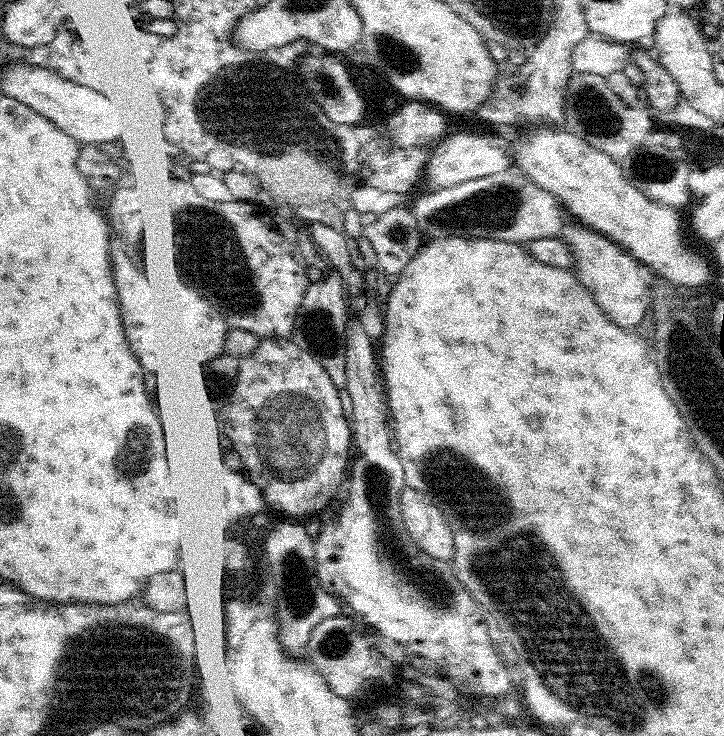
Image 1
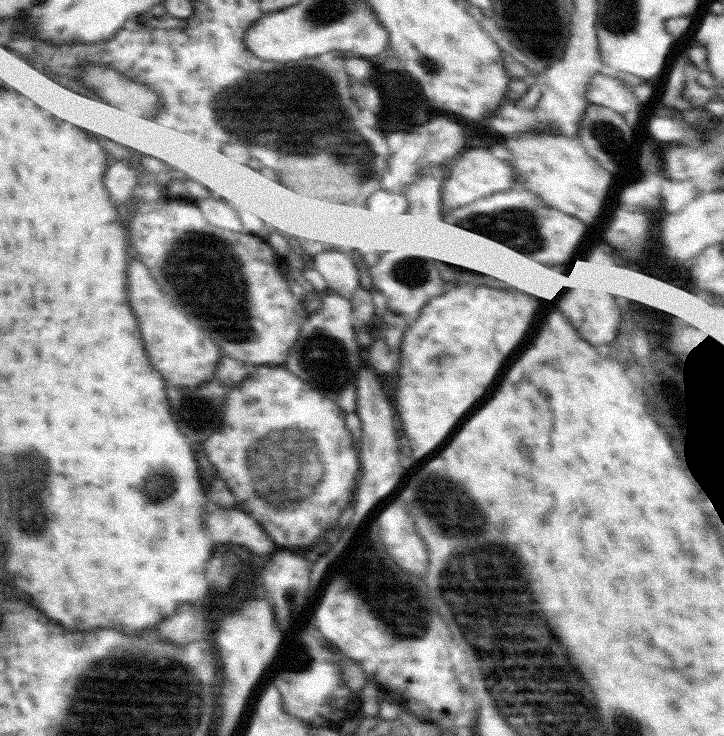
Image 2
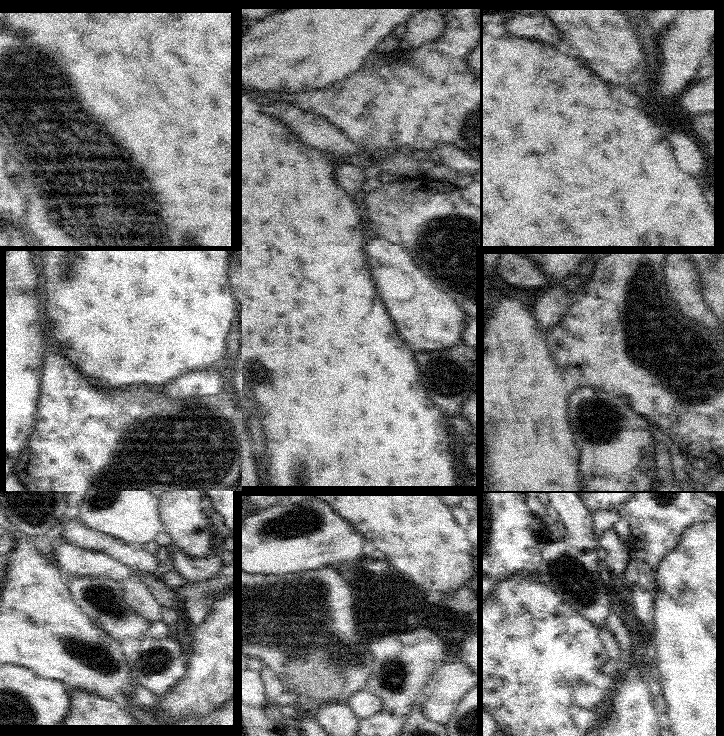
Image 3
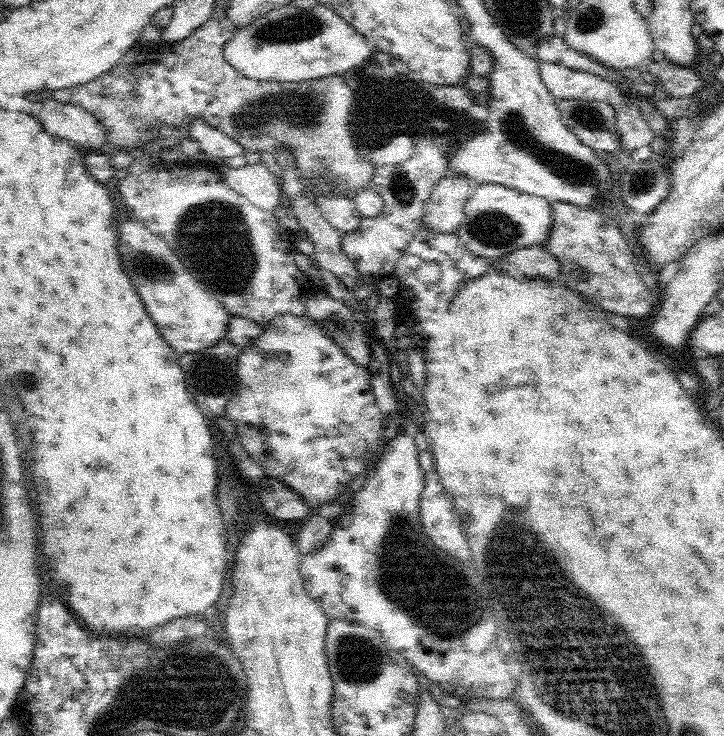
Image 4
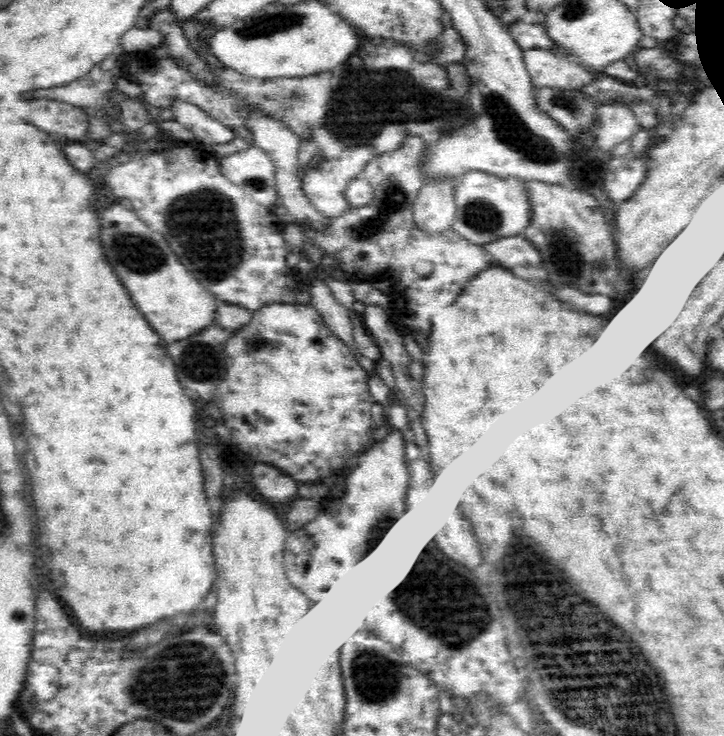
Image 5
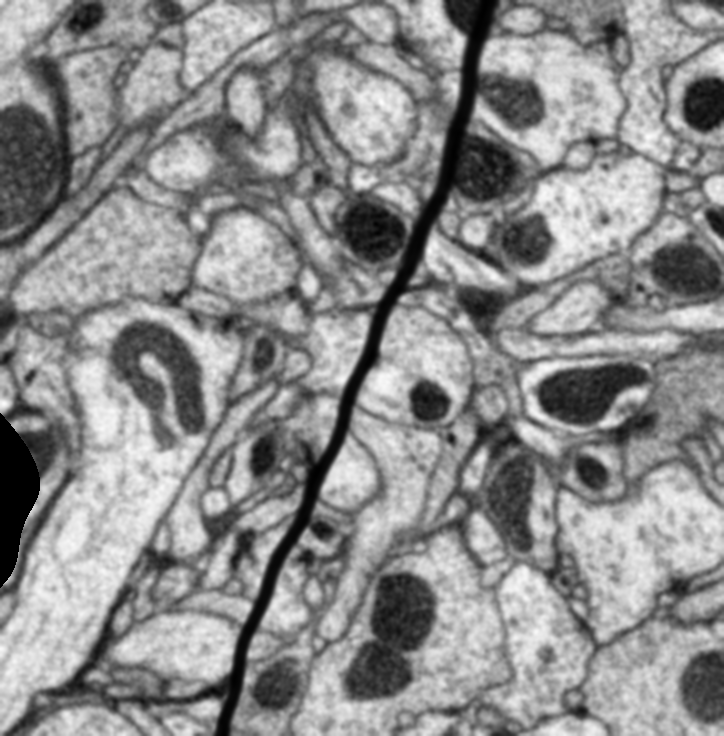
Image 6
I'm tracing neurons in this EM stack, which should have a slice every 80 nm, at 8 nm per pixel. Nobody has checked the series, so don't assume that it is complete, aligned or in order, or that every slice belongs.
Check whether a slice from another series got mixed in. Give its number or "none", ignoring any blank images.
6

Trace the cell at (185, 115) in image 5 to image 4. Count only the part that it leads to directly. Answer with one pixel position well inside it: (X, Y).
(211, 142)

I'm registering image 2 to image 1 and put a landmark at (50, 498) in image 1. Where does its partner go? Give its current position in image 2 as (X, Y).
(74, 515)

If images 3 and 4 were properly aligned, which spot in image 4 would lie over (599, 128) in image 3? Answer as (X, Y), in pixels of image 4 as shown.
(609, 364)

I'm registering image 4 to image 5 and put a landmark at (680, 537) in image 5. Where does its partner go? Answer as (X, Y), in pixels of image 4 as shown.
(669, 527)

